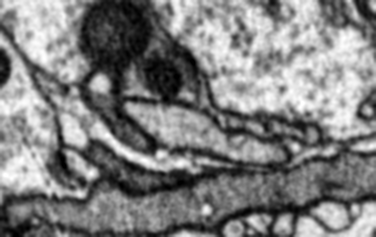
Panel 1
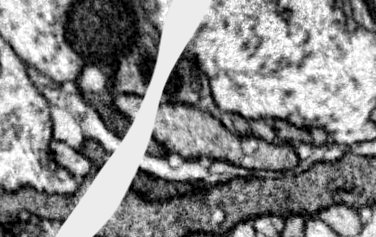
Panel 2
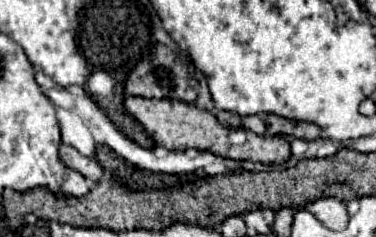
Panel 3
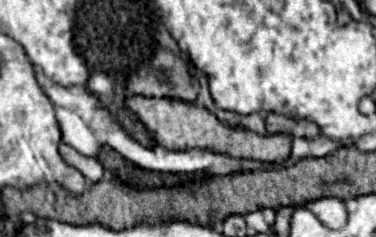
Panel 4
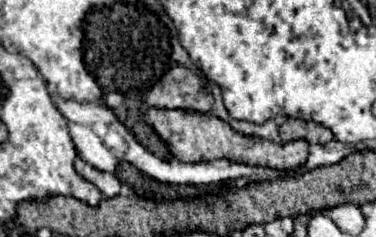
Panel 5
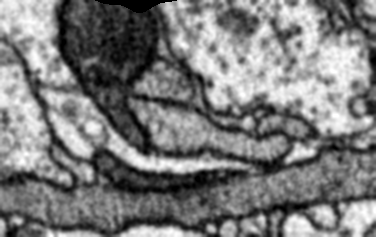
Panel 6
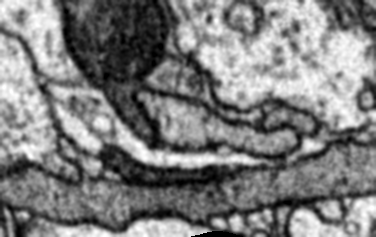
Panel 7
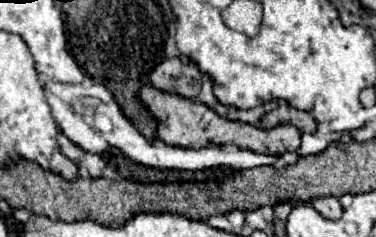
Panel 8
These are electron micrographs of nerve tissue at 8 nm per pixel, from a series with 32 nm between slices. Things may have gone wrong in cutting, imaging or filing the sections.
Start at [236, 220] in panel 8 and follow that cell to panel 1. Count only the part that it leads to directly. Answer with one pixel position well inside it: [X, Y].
[234, 229]

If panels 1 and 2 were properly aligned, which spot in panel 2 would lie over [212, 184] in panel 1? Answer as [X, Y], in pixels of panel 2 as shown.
[224, 191]

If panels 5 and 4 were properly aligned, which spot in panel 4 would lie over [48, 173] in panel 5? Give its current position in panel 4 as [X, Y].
[32, 155]

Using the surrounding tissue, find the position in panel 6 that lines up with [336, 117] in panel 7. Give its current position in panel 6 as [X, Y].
[329, 121]

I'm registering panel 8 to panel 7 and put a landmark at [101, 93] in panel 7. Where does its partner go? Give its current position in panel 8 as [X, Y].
[101, 93]

